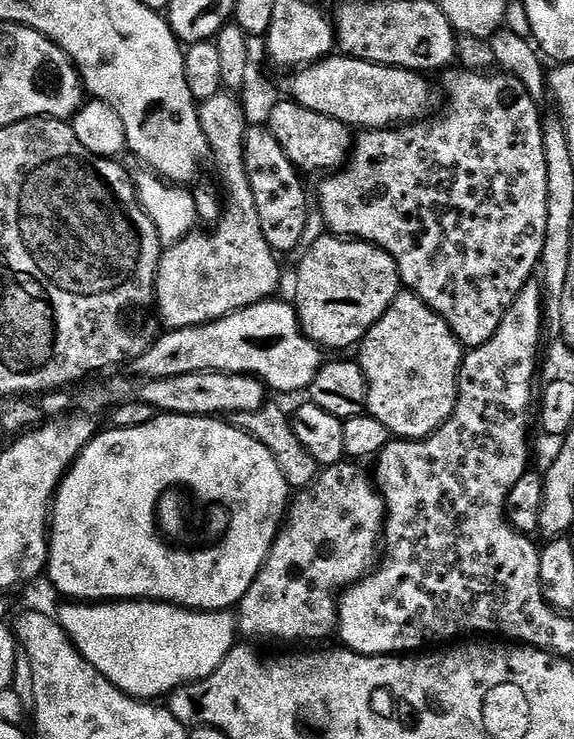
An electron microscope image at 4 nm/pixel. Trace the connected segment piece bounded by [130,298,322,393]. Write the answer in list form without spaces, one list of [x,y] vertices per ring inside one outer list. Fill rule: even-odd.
[[[280,298],[262,300],[251,304],[249,308],[240,308],[221,320],[209,324],[199,324],[193,328],[173,328],[151,341],[150,347],[131,361],[130,368],[137,372],[137,377],[174,378],[178,374],[194,374],[195,372],[229,372],[254,376],[269,389],[276,392],[300,392],[308,390],[314,382],[322,365],[322,349],[300,328],[300,319],[296,317],[295,307],[291,303],[283,304]]]

